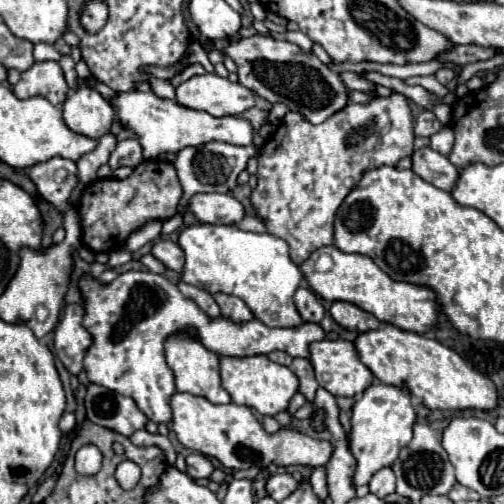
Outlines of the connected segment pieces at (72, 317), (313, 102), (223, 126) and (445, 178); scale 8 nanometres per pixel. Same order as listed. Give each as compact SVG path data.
M67 304L59 324L53 330L55 354L65 364L69 374L79 374L83 370L85 352L91 346L91 334L83 328L85 308L83 304Z
M253 34L249 38L229 40L221 54L237 64L239 84L253 90L271 104L283 102L293 112L301 112L311 124L321 124L349 102L349 90L343 80L331 72L315 54L303 52L297 44L273 36Z
M129 90L129 92L117 92L117 96L111 100L113 108L117 110L117 120L125 130L131 130L139 144L143 146L143 158L155 160L163 152L179 152L187 146L201 146L211 140L219 140L225 144L237 144L247 146L253 142L253 126L249 120L239 116L221 116L215 118L207 112L199 112L193 108L183 108L175 100L159 98L151 90Z
M421 148L413 152L413 172L447 192L455 188L455 180L459 178L459 168L455 168L447 156L435 152L433 148Z

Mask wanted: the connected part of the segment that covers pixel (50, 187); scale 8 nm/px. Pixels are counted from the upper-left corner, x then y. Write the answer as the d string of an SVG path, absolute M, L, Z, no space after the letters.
M51 158L47 162L35 164L27 170L29 178L35 182L39 194L51 202L59 212L69 208L71 190L77 186L77 164L67 158Z

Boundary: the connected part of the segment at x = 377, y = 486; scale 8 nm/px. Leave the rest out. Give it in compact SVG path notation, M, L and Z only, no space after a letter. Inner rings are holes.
M387 466L387 468L381 468L369 482L369 488L375 496L383 498L387 494L393 494L395 492L395 474L393 470Z

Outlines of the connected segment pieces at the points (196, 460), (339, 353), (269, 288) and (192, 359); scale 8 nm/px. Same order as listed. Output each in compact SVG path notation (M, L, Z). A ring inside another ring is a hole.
M199 452L189 454L189 456L185 458L185 462L187 462L187 474L189 474L191 478L195 478L195 480L205 480L205 478L209 478L211 472L215 470L215 468L213 468L213 462L211 462L207 456L199 454Z
M319 340L311 344L311 364L319 386L329 390L333 396L357 396L373 384L373 372L359 360L355 348L347 340Z
M193 224L185 226L177 238L179 248L185 254L185 266L181 270L181 280L203 288L209 294L233 294L243 298L251 308L255 318L267 326L291 328L303 324L295 304L293 294L299 288L303 274L297 264L289 258L289 246L285 240L265 232L243 232L235 226L217 224Z
M189 332L171 334L171 336L165 340L163 350L165 350L167 366L171 368L171 372L173 372L173 376L175 376L177 392L197 394L197 396L207 398L207 400L213 402L213 404L227 404L227 402L231 400L229 394L227 394L227 392L223 390L223 386L221 386L221 378L219 378L219 356L217 356L215 352L207 350L195 334L189 334Z

